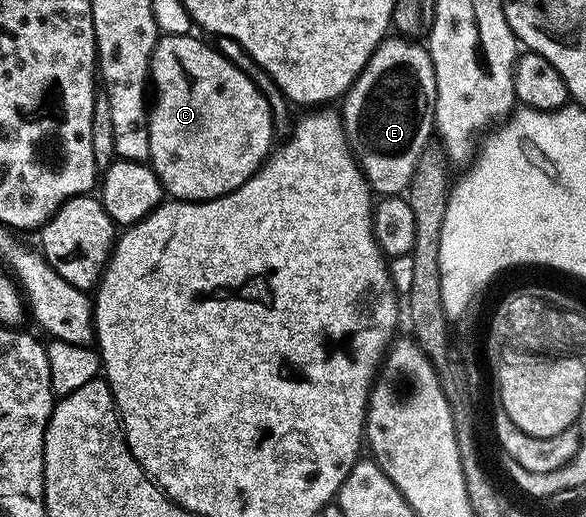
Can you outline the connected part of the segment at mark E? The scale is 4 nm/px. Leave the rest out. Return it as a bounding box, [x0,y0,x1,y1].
[343,35,435,197]

